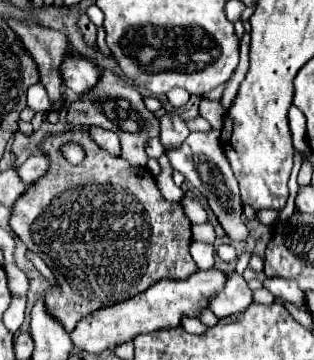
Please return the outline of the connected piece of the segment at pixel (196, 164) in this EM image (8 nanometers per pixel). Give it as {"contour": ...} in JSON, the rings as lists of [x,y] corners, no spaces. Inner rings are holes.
{"contour":[[[220,130],[190,132],[190,136],[182,142],[182,146],[166,150],[166,156],[168,156],[170,166],[174,170],[182,172],[186,176],[186,180],[206,196],[210,208],[218,216],[218,220],[220,220],[222,228],[226,230],[226,234],[232,240],[246,240],[248,230],[246,230],[244,220],[242,220],[242,198],[240,198],[238,182],[234,178],[230,162],[228,162],[226,154],[220,146]]]}

